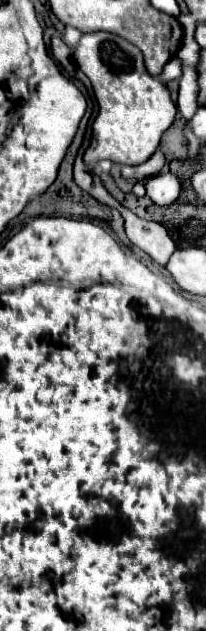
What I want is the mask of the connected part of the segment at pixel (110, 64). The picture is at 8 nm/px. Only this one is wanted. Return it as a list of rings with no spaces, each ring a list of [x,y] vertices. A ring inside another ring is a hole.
[[[85,33],[73,57],[79,69],[89,77],[99,105],[99,113],[91,125],[91,143],[83,161],[95,163],[109,159],[119,165],[145,163],[155,153],[163,131],[169,129],[177,113],[169,89],[147,73],[141,51],[113,33]]]

